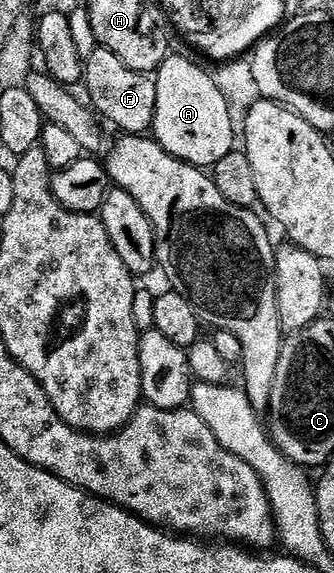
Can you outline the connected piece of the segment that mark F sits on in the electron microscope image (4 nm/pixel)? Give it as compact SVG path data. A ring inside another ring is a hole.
M98 46L88 60L84 61L82 84L83 87L88 87L87 99L91 107L109 125L112 123L114 127L121 128L119 130L121 133L129 136L143 136L151 129L156 117L158 90L155 79L149 73L130 70L130 66L126 66L126 62L118 58L118 54Z

